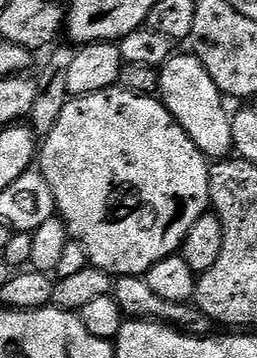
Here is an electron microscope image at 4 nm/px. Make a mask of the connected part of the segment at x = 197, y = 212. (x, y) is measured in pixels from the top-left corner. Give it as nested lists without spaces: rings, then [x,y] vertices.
[[[113,87],[106,91],[98,91],[94,95],[85,97],[73,97],[62,107],[62,115],[58,123],[54,123],[54,131],[50,131],[43,138],[38,149],[38,171],[50,183],[50,191],[54,191],[56,200],[56,211],[61,221],[68,228],[68,236],[73,242],[76,241],[84,248],[88,256],[87,264],[93,269],[101,269],[112,274],[113,278],[134,275],[143,277],[162,259],[179,254],[184,247],[186,235],[190,235],[190,227],[202,219],[204,213],[209,212],[210,202],[208,200],[208,171],[210,168],[209,158],[205,157],[203,151],[195,145],[182,131],[182,127],[170,115],[170,111],[160,102],[159,96],[146,93],[135,93],[123,87]]]

